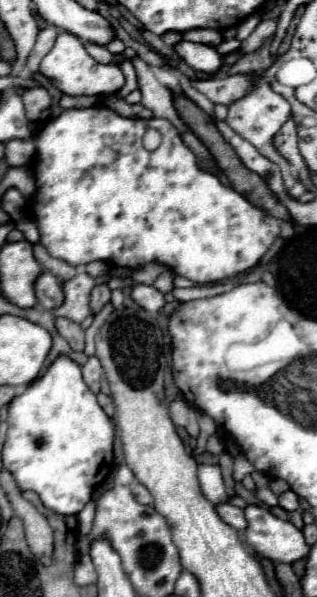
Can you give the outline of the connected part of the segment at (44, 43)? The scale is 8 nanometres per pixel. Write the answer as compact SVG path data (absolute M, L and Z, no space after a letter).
M49 25L49 27L45 27L45 29L39 33L37 43L35 43L35 47L33 47L33 51L31 51L29 59L27 59L27 67L29 67L33 73L39 69L41 59L45 57L45 53L49 53L49 49L53 47L53 43L55 43L55 39L57 39L59 33L61 33L61 29L55 27L55 25Z

